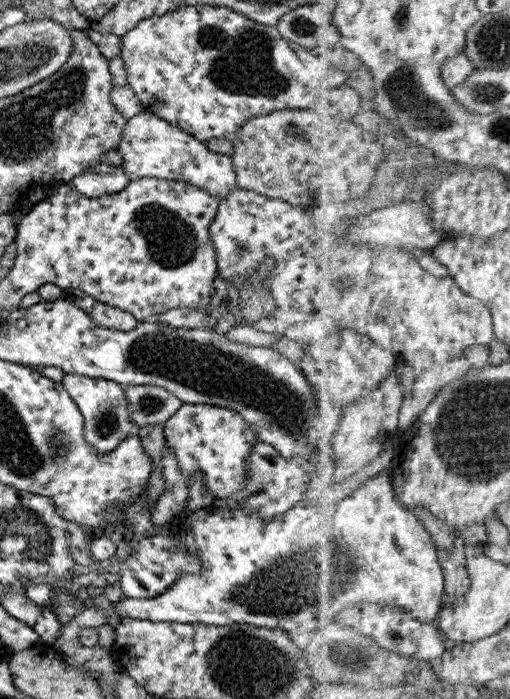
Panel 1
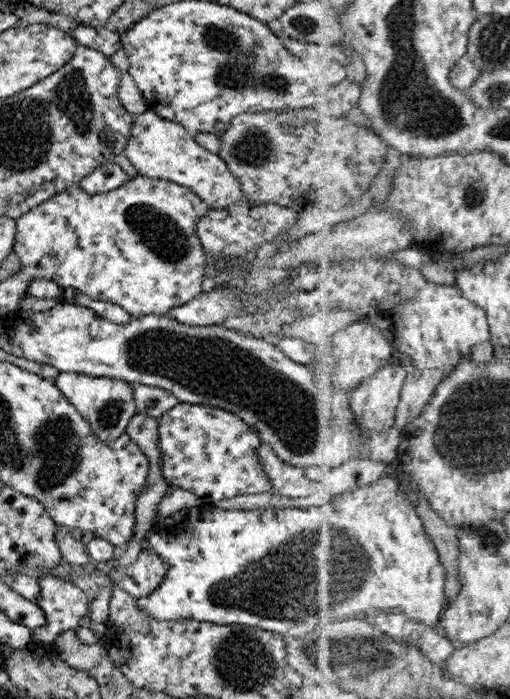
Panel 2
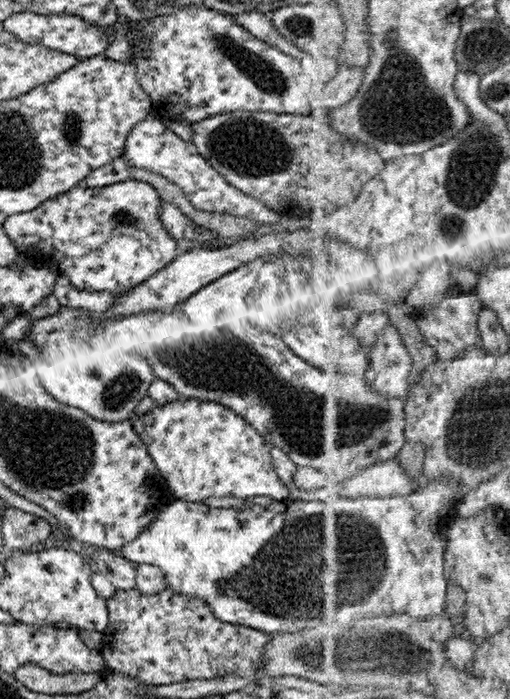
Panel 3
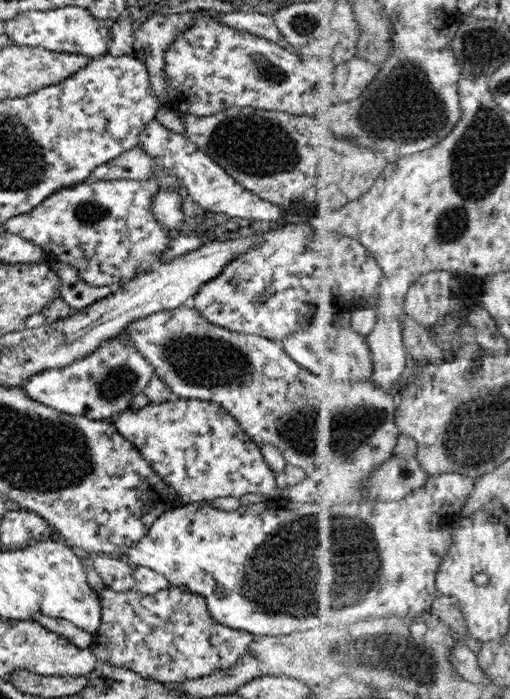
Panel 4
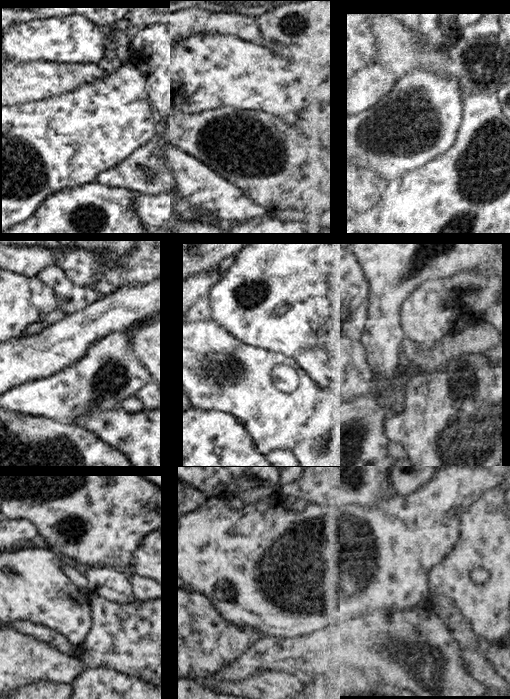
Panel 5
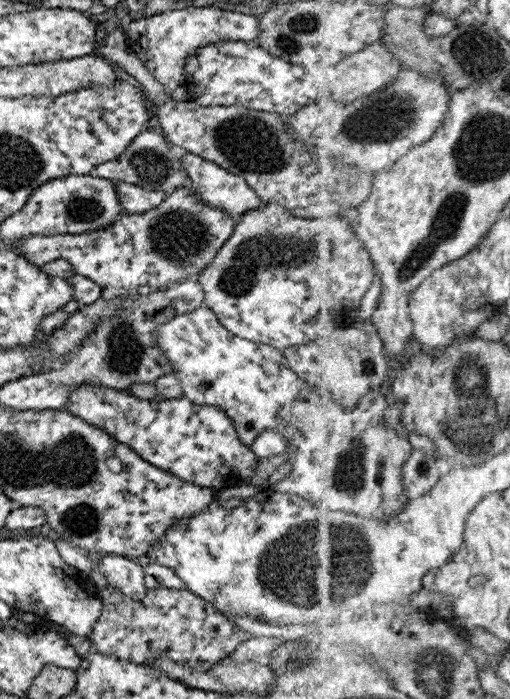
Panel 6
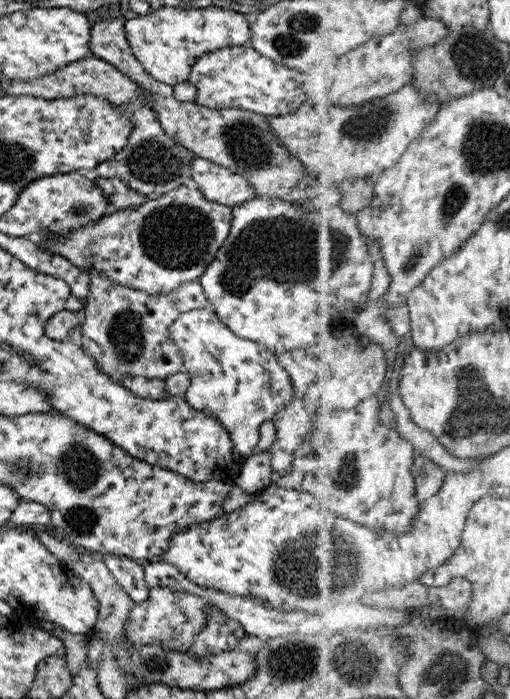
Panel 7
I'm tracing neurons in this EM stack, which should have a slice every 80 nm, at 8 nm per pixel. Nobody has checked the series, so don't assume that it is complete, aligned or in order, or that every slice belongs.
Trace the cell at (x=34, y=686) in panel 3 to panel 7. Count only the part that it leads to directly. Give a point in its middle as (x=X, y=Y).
(x=51, y=679)

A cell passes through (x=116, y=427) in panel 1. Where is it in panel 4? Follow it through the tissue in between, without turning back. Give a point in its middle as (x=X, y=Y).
(x=101, y=385)

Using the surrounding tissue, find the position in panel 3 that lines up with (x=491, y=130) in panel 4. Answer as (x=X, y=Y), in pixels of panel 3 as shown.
(x=485, y=132)

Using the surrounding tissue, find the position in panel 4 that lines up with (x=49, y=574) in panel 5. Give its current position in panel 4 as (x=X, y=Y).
(x=58, y=564)

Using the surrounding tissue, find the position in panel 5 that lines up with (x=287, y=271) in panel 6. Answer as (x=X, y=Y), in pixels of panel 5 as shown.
(x=300, y=281)

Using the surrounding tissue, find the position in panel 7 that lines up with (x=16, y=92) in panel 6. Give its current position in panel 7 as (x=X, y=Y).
(x=16, y=92)

